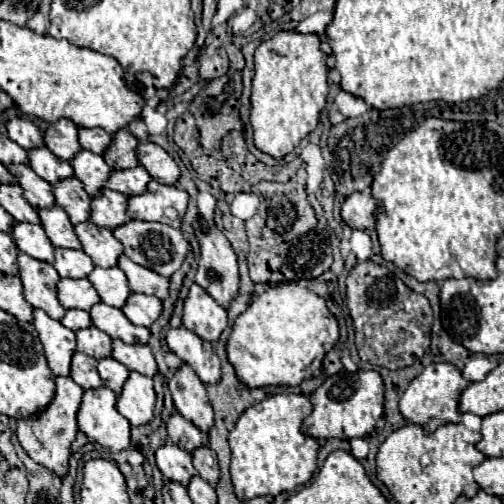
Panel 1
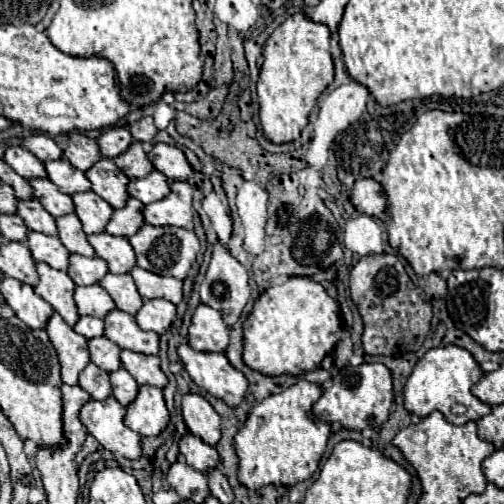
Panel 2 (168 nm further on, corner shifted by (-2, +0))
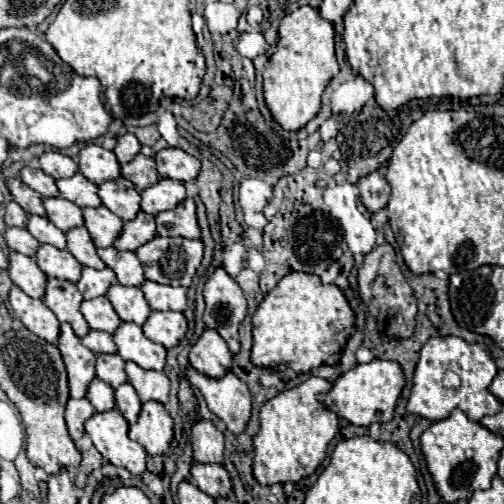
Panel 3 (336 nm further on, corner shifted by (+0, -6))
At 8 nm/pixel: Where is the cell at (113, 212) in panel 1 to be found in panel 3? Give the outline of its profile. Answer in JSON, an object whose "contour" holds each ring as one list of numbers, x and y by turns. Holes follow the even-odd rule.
{"contour":[[140,211,136,219,126,221,124,231,116,239,116,249,118,251,136,251,136,247,148,243,148,239,156,237,156,221,152,215]]}

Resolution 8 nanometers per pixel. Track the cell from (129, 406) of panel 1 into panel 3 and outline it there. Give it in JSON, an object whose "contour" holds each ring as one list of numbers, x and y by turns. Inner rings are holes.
{"contour":[[142,403,138,421,130,427,130,439,140,443,150,455,164,455,174,439,174,423,162,403]]}

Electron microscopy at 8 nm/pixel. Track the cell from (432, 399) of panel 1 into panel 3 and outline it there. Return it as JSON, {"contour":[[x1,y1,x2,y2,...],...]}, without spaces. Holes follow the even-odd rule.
{"contour":[[454,335,430,337,420,351,420,359,414,371,414,385,406,409,430,421,446,419,452,409,462,409,468,419,480,421,486,415,494,415,502,407,500,399,496,399,488,391,496,373,498,367,484,343,468,343,462,337]]}

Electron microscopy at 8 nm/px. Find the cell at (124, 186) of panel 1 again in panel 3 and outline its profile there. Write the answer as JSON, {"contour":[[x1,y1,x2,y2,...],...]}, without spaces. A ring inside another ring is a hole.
{"contour":[[160,179,156,185,144,189,140,195,142,195,142,211,158,215,162,211,180,205,186,199,186,189,182,181]]}

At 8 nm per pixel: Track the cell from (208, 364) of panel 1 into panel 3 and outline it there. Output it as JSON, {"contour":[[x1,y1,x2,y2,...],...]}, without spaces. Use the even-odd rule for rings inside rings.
{"contour":[[188,367,186,377,194,387,200,389,208,409,226,423,226,429,232,435,240,435,252,411,248,385,242,383,234,373,226,373,222,379,210,379,192,367]]}

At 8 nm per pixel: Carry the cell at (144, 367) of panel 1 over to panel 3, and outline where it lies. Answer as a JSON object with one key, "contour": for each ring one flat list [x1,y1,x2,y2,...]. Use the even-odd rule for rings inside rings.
{"contour":[[126,361,126,375,128,383,136,389,138,397,146,401,166,403,170,393,170,381,164,371,146,371,138,367,134,361]]}

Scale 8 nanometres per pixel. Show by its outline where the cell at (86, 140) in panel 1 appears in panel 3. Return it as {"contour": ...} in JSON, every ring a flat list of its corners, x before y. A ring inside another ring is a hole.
{"contour":[[124,133,122,137,118,137,118,143,116,143,114,153,116,153,118,161,124,165,124,163,132,161,132,159,140,153,140,147,142,147,142,145,140,145,140,141,136,139,136,135]]}

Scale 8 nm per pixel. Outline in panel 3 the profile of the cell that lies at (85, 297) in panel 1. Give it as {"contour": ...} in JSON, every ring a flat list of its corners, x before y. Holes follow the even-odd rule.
{"contour":[[96,297,90,301,82,303,82,315,88,321,90,329,94,331,106,331,106,333,114,333,120,327,120,317,114,311,114,307,110,305,110,301,106,297]]}

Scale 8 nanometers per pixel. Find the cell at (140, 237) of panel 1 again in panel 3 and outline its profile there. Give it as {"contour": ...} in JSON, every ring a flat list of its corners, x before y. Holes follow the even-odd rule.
{"contour":[[156,237,148,243,144,243,138,251,136,251,138,259,144,265,144,273,148,281,154,283,166,283,166,285,182,285,182,287,190,287,202,255,204,255,204,245,200,239,184,239,184,237]]}

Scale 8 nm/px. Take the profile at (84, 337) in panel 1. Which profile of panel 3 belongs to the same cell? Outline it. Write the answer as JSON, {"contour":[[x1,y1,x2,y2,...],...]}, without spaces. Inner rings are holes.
{"contour":[[98,355,96,361,96,375,108,383,112,389,120,387,126,383,126,373,124,373,124,359,120,355]]}

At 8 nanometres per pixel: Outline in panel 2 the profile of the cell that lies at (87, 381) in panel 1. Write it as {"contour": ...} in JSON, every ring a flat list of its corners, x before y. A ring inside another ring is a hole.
{"contour":[[88,363,86,369,80,373,80,387,88,391,92,399,98,399,98,401,112,395,108,373,98,369,94,363]]}

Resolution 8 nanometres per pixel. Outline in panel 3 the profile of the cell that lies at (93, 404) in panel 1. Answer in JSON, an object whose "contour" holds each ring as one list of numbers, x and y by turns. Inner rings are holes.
{"contour":[[118,409,96,413,86,421,86,433,94,447,112,465,124,467,134,475,146,471,146,449,128,437,128,423]]}

